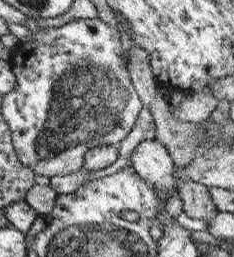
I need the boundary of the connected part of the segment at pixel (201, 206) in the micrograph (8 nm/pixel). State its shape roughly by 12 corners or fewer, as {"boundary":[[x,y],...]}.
{"boundary":[[191,178],[177,187],[183,211],[209,223],[218,209],[209,188]]}

